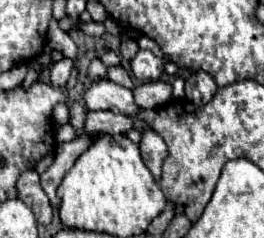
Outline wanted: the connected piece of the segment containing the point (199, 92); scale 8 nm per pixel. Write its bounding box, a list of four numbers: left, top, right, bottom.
[184,71,216,105]

